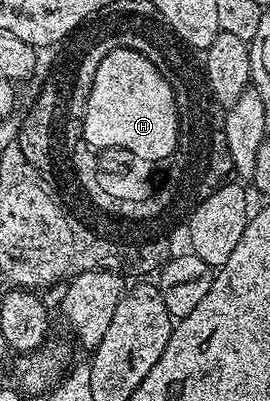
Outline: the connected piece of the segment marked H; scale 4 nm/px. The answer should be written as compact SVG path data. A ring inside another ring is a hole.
M135 50L111 51L103 63L99 63L95 83L91 83L85 118L89 121L89 141L97 141L97 145L129 145L132 153L143 153L145 156L167 155L172 158L177 153L178 120L172 88L167 79Z

